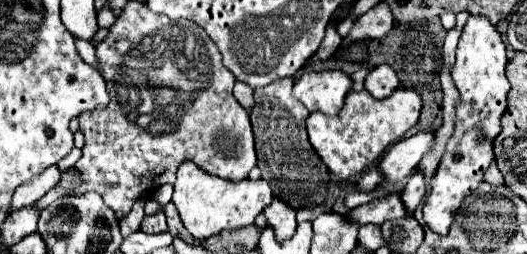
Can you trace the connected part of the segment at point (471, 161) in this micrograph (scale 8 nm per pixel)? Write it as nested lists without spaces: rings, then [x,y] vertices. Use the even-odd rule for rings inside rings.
[[[470,17],[464,25],[462,37],[456,49],[456,61],[452,65],[452,79],[460,93],[460,101],[456,103],[456,121],[454,133],[446,143],[446,153],[430,179],[430,193],[424,201],[424,221],[426,225],[438,233],[448,235],[454,215],[458,213],[462,199],[474,193],[478,185],[484,181],[484,173],[494,159],[494,139],[502,127],[502,115],[508,107],[508,91],[510,83],[506,79],[506,47],[494,25],[486,17]]]

